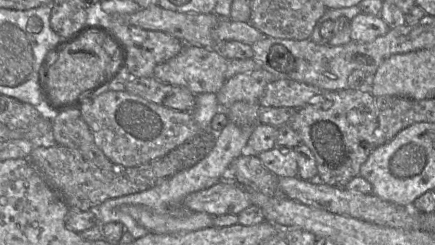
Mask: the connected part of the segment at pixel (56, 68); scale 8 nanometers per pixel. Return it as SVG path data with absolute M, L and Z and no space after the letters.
M91 30L78 40L62 48L48 68L44 84L50 101L58 106L70 105L88 89L100 83L109 73L109 57L103 47L104 35Z

